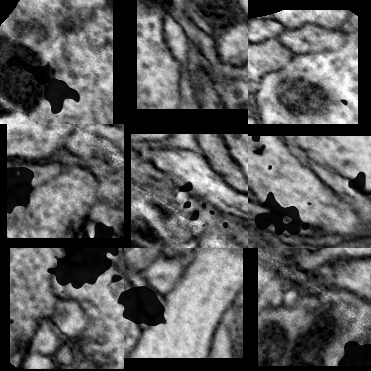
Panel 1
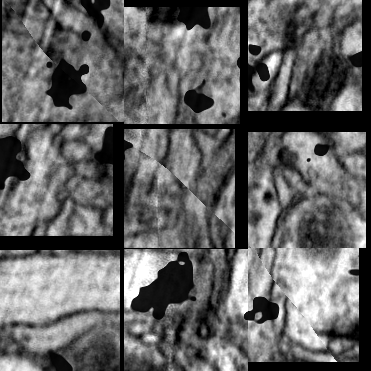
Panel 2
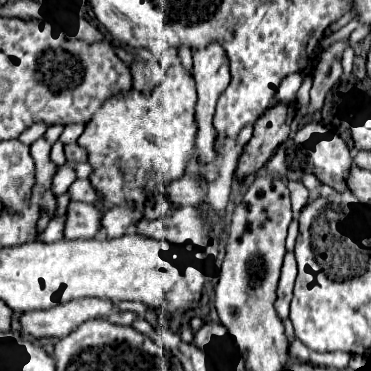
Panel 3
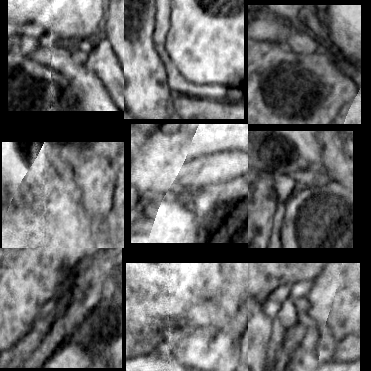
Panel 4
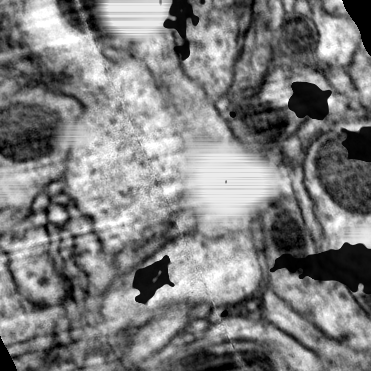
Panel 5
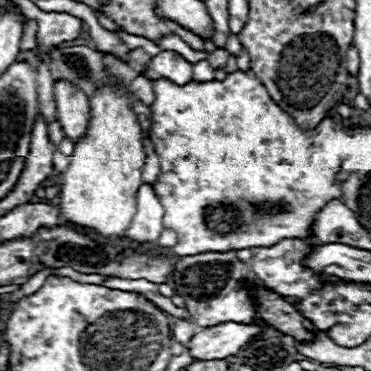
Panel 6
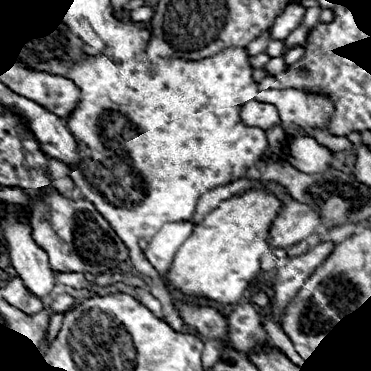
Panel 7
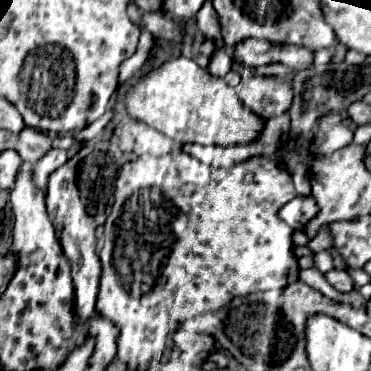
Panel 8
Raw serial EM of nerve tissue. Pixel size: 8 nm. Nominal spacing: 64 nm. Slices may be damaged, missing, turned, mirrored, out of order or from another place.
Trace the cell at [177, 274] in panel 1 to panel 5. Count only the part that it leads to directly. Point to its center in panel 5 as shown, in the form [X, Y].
[89, 255]

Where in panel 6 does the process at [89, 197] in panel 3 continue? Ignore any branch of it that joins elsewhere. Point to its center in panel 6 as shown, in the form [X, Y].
[202, 73]

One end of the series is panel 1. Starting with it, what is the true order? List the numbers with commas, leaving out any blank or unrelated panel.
1, 2, 3, 4, 5, 6, 7, 8

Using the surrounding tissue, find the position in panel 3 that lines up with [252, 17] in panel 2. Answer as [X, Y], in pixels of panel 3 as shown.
[269, 40]

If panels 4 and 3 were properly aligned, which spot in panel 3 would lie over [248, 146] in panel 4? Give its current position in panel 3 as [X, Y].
[262, 155]

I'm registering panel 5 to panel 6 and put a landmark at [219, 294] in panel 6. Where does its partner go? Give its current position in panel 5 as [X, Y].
[268, 107]

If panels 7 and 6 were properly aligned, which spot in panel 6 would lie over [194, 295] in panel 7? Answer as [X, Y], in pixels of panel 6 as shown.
[94, 241]

